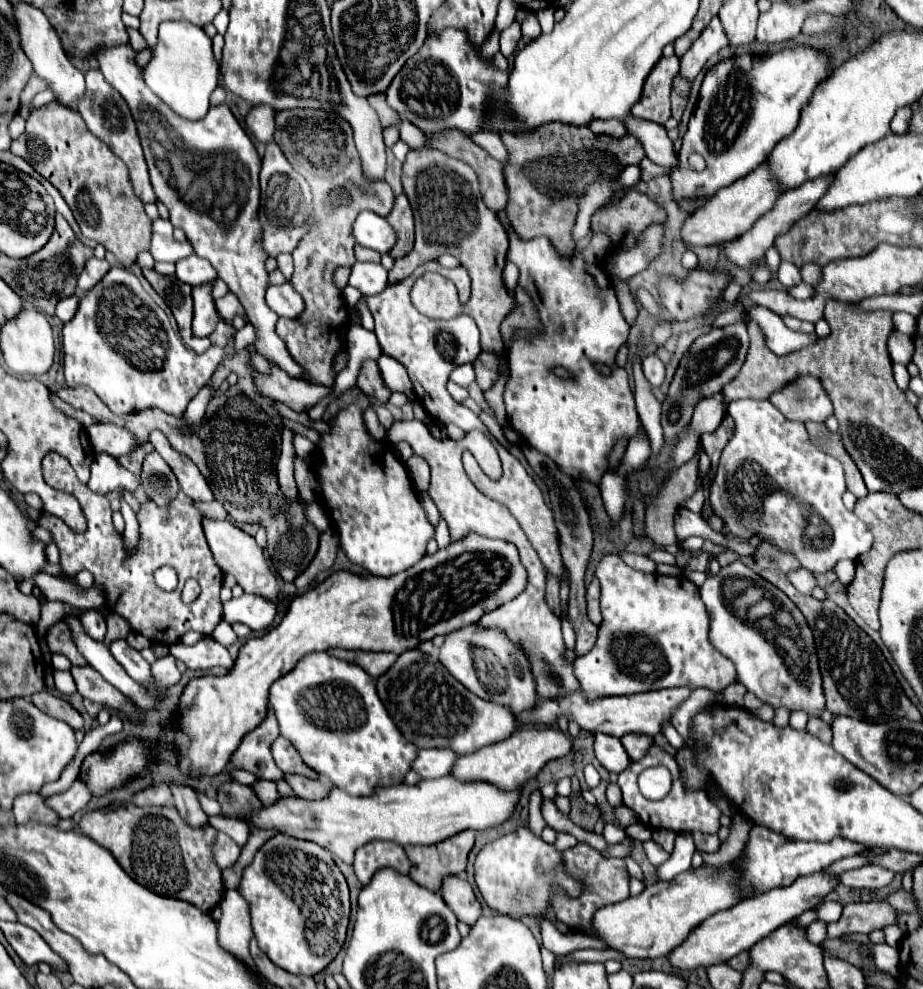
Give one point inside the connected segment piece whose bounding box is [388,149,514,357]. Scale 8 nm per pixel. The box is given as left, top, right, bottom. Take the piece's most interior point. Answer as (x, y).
(451, 217)

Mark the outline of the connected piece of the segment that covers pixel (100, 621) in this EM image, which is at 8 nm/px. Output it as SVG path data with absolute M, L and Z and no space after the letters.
M88 609L80 617L82 617L82 625L86 625L86 633L90 633L90 637L94 637L96 641L102 641L104 635L106 635L104 615L96 609Z

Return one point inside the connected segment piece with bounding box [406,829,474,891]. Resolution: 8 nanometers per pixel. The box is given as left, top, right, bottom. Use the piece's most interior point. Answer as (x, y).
(429, 864)

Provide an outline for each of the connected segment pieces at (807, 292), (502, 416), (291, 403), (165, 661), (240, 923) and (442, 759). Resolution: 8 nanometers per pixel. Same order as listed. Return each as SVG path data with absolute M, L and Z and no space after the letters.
M802 281L802 283L794 285L794 287L790 287L788 293L790 293L792 297L796 297L796 299L808 299L808 297L812 295L812 285L808 285L808 283Z
M500 373L500 377L494 381L494 385L484 393L490 409L494 411L494 417L500 425L506 425L506 411L504 411L504 403L502 403L502 391L504 391L504 385L508 383L510 379L510 373Z
M250 361L250 373L254 377L256 387L262 391L262 395L282 401L294 411L304 411L314 407L320 397L330 393L328 387L310 385L298 377L288 375L282 367L274 365L274 361L268 361L268 365L270 365L270 373L262 373Z
M166 655L162 659L158 659L156 663L152 663L152 679L156 679L156 683L160 685L174 685L180 681L180 671L176 667L176 657L174 655Z
M234 889L224 893L220 905L222 905L222 917L218 921L220 945L256 971L256 965L250 961L250 953L248 953L248 943L254 937L250 925L248 901L242 899L238 889Z
M420 749L412 763L412 769L422 779L444 777L450 773L456 759L458 759L458 755L450 753L450 749Z

